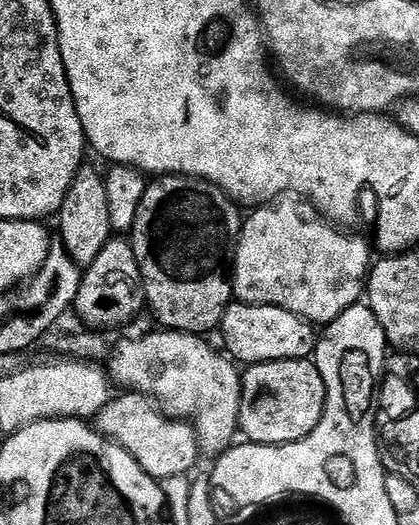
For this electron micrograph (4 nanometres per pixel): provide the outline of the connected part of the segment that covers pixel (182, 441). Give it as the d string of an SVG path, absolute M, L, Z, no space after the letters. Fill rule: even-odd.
M122 392L119 398L118 395L111 397L110 403L99 412L96 426L106 437L120 443L134 457L136 464L148 472L148 476L159 480L189 475L189 470L200 459L194 427L185 420L171 418L153 398L147 398L145 394Z

